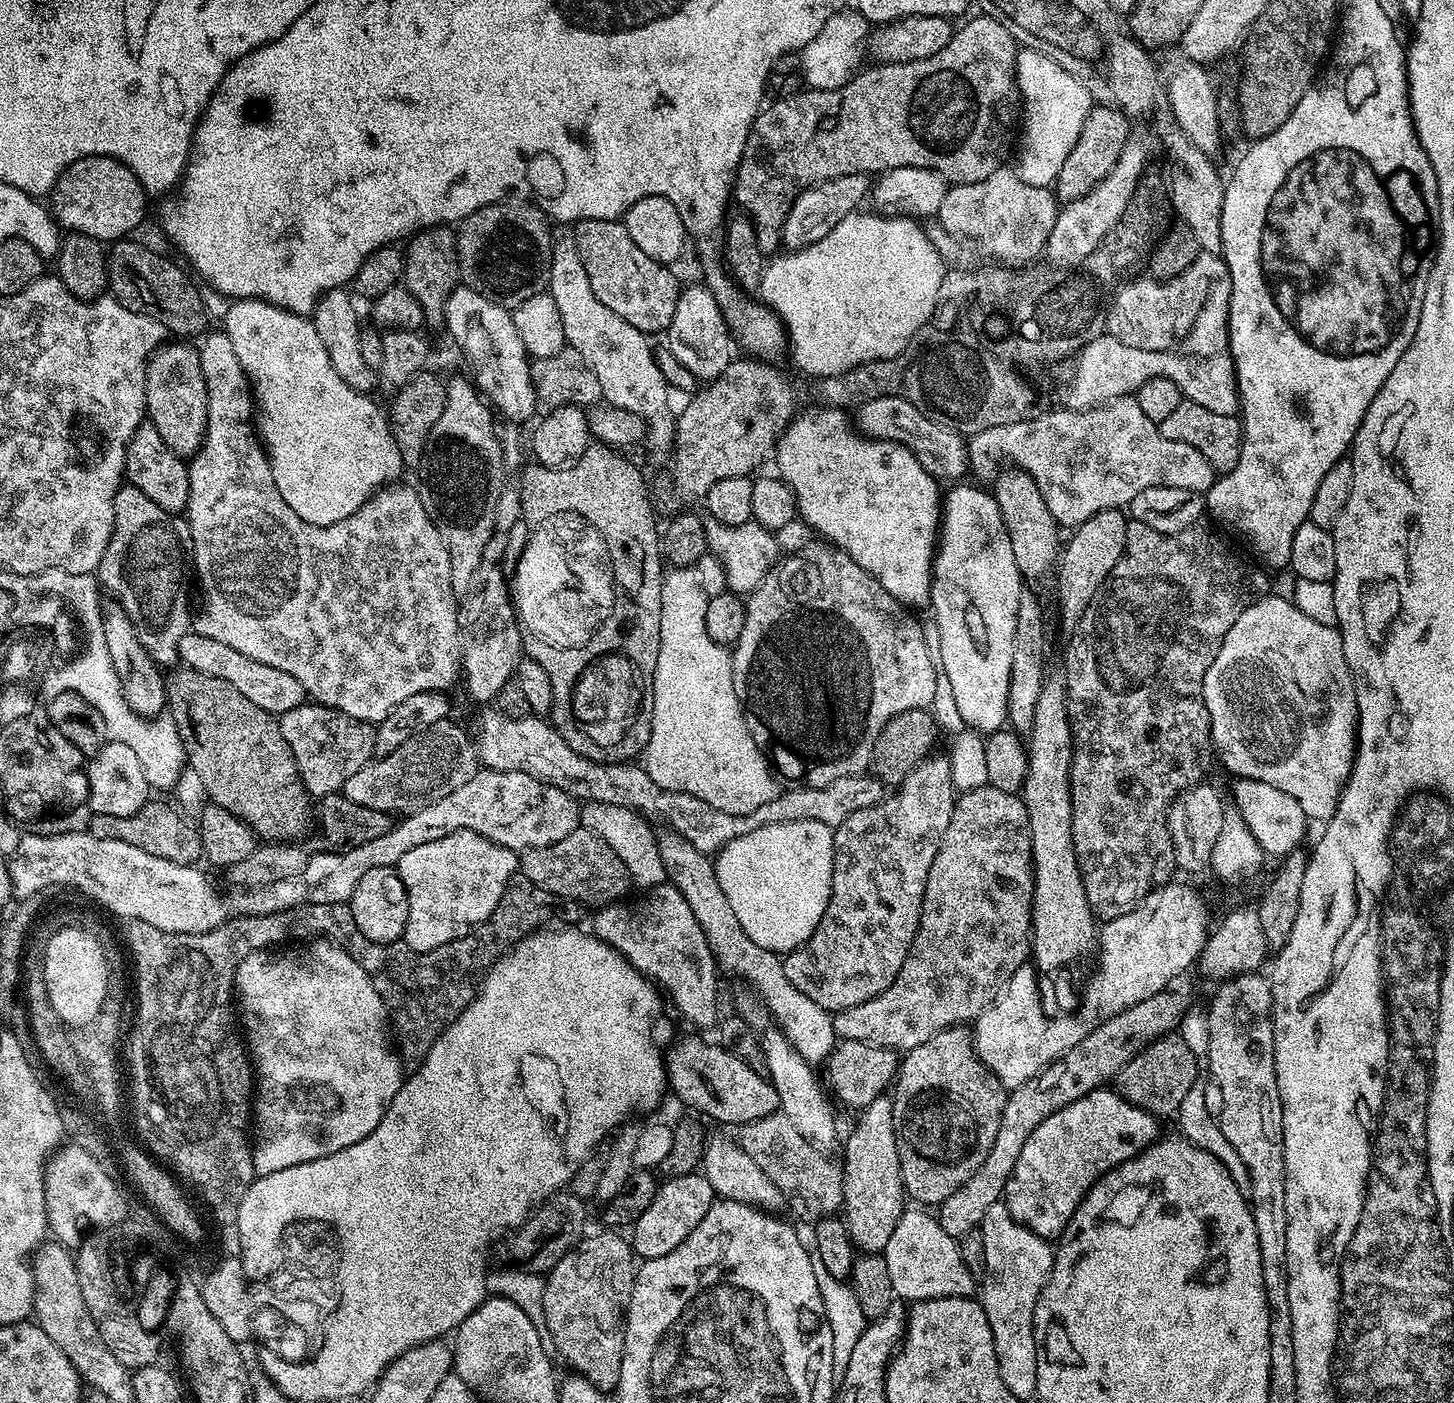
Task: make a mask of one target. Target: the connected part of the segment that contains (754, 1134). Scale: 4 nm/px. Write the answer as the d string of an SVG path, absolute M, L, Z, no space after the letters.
M777 1110L766 1118L741 1124L735 1132L735 1143L746 1150L746 1154L750 1154L750 1159L754 1161L754 1166L762 1169L766 1178L770 1178L770 1182L778 1186L781 1197L792 1207L794 1215L815 1222L835 1217L843 1209L843 1167L837 1161L835 1164L825 1149L802 1138L794 1122L790 1122L790 1118L786 1118L783 1112Z

